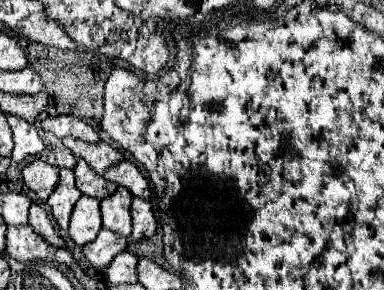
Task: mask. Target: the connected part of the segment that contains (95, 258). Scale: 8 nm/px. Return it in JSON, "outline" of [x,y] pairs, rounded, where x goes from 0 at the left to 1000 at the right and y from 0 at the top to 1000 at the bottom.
{"outline":[[[266,786],[255,800],[255,814],[214,848],[214,876],[219,890],[255,931],[266,938],[297,890],[302,876],[313,876],[318,862],[328,862],[328,828],[323,814],[302,814],[302,800],[281,800],[276,786]]]}

